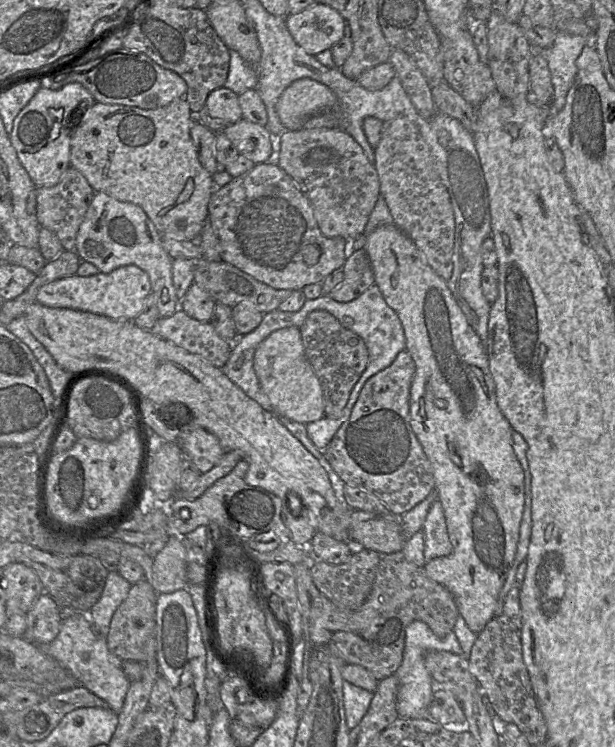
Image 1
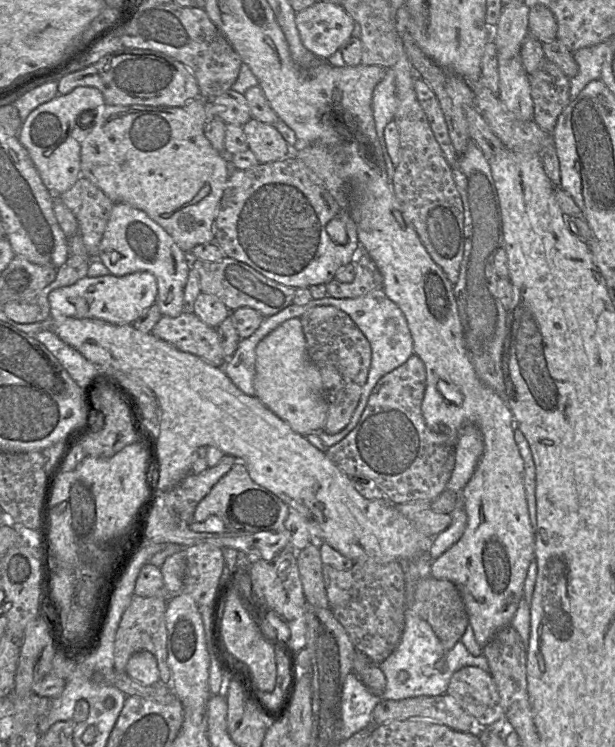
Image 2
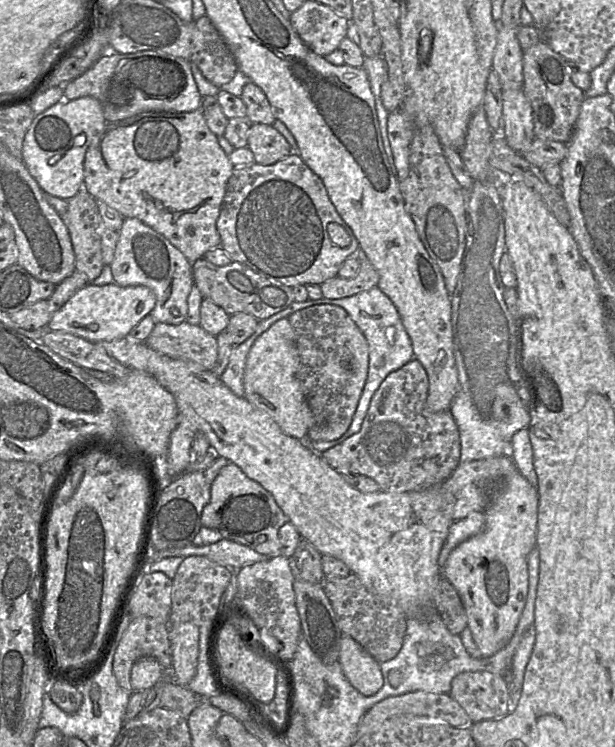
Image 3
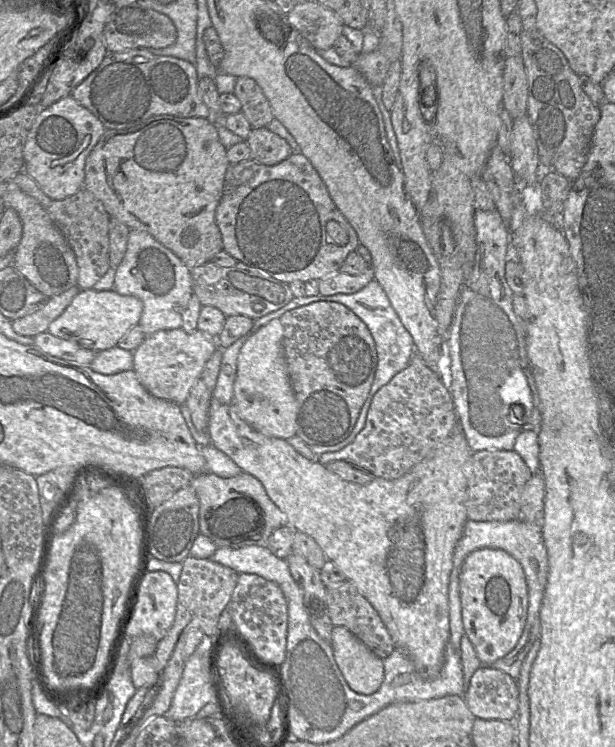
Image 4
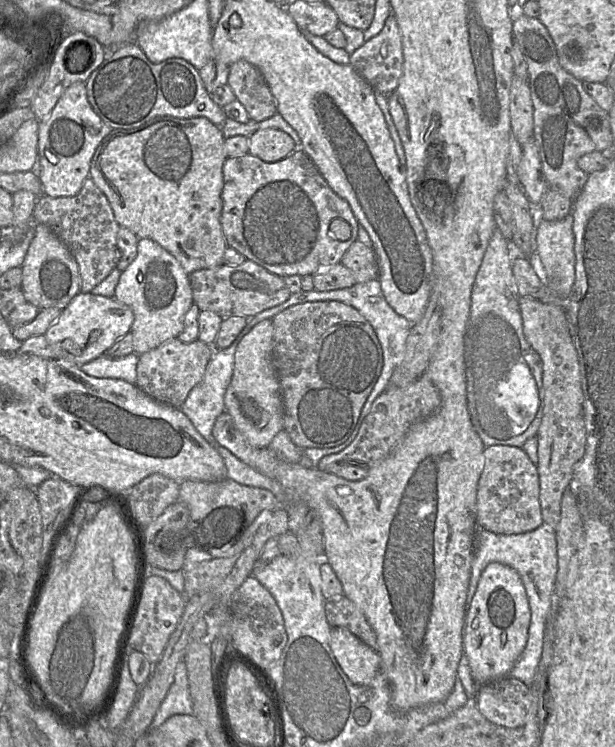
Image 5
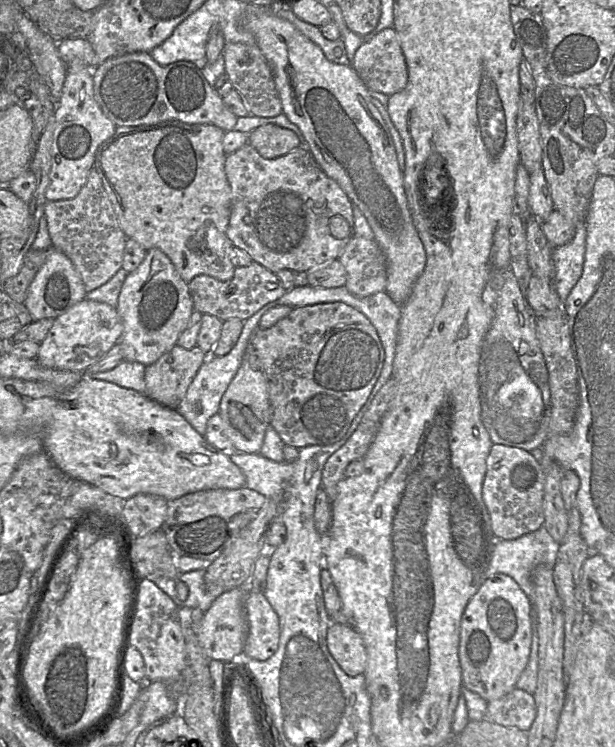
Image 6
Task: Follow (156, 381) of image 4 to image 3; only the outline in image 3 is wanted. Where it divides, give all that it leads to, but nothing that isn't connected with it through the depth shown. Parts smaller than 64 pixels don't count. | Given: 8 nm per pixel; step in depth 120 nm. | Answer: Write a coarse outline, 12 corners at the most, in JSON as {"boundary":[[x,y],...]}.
{"boundary":[[155,324],[145,344],[210,371],[216,337],[200,325]]}

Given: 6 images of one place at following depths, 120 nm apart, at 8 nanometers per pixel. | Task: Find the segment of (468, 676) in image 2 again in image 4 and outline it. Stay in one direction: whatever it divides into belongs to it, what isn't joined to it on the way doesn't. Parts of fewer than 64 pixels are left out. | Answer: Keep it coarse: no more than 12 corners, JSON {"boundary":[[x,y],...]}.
{"boundary":[[481,665],[463,697],[476,718],[515,720],[517,681]]}

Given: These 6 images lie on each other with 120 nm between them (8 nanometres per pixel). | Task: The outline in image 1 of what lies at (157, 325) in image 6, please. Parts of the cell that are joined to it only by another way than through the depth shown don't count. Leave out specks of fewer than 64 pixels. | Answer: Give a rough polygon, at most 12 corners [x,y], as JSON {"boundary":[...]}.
{"boundary":[[95,192],[76,253],[100,272],[135,265],[160,317],[179,308],[172,262],[144,210]]}

